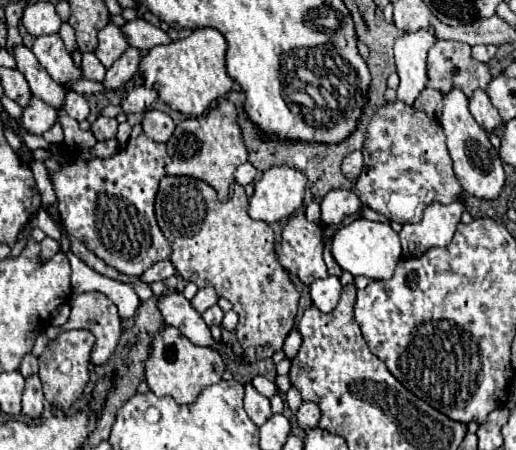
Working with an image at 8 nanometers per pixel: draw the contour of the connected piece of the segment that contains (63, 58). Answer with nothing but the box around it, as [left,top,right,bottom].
[31,34,81,84]

